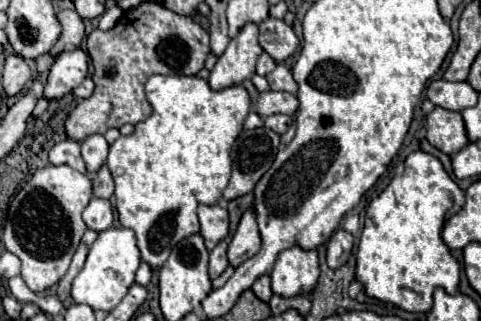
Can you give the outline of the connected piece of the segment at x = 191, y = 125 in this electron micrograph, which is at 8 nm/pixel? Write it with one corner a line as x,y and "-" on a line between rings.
153,75
147,83
145,83
145,95
147,95
147,101
151,103
153,107
153,113
149,115
149,119
141,121
137,127
135,127
135,133
133,135
127,135
127,137
119,137
111,147
109,147
109,157
107,157
107,167
113,175
113,181
115,181
115,209
119,213
119,223
123,227
129,227
135,231
137,235
137,247
141,251
141,261
145,261
151,269
161,269
165,265
165,261
169,259
169,253
173,251
173,247
181,241
181,239
187,239
189,235
195,235
199,231
199,219
197,219
197,207
201,203
205,205
217,205
221,195
223,195
223,189
227,187
229,183
229,177
231,177
231,145
235,143
237,135
241,133
243,129
243,121
249,113
249,107
251,107
251,99
249,99
249,93
241,87
241,85
235,85
235,87
227,87
227,89
221,89
221,91
213,91
209,87
209,83
205,79
199,79
199,77
175,77
175,75

